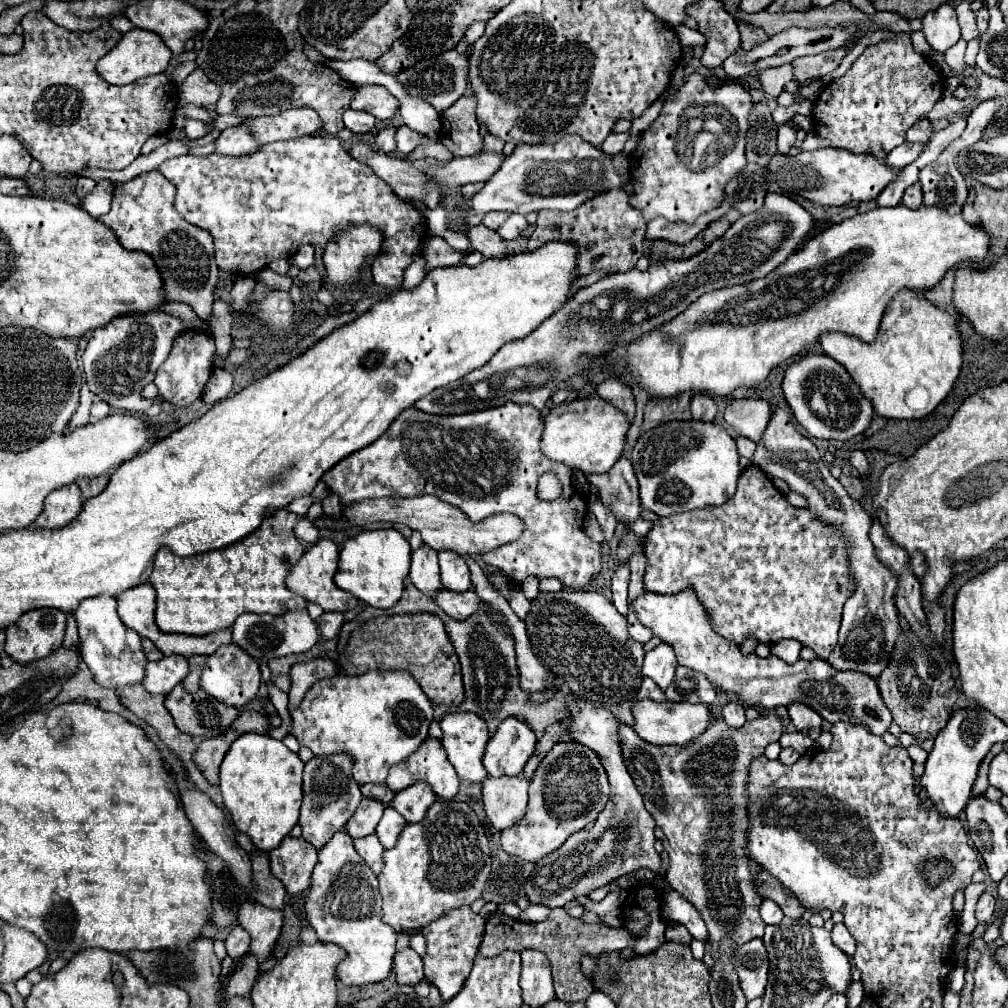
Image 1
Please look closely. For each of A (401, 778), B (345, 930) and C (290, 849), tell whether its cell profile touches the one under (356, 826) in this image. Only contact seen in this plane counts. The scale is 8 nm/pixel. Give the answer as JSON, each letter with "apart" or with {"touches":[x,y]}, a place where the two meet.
{"A":"apart","B":{"touches":[348,834]},"C":"apart"}

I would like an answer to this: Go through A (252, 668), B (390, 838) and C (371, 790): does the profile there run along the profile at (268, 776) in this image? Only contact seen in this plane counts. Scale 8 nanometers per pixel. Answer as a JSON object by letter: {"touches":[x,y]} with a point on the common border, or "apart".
{"A":"apart","B":"apart","C":"apart"}

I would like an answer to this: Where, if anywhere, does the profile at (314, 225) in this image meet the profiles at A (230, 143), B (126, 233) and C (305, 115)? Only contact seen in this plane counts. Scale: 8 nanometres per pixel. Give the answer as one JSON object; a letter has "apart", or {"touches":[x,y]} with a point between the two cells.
{"A":{"touches":[238,155]},"B":{"touches":[186,219]},"C":{"touches":[288,139]}}

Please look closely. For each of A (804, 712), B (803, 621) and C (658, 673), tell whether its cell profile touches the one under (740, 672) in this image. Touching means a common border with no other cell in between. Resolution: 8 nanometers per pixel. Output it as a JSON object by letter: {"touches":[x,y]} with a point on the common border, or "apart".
{"A":{"touches":[808,706]},"B":{"touches":[703,609]},"C":{"touches":[673,651]}}

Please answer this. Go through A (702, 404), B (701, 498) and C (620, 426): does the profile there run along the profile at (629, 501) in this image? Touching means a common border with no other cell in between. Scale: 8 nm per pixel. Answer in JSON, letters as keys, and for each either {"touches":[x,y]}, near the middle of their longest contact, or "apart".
{"A":"apart","B":{"touches":[637,480]},"C":{"touches":[607,470]}}

